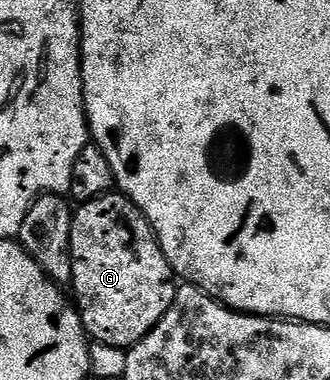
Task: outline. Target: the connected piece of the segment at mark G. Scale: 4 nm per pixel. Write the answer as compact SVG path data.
M122 193L102 195L74 208L71 217L71 260L73 277L69 287L75 290L73 302L83 322L83 330L96 343L130 349L155 328L173 305L177 276L149 221L141 209L137 209L135 202Z

